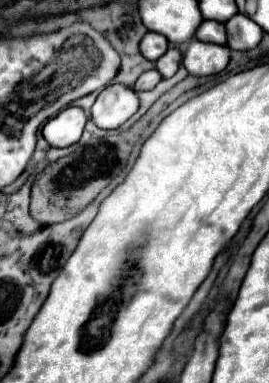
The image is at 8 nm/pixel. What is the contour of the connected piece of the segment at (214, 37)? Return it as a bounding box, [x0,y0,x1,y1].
[196,21,226,45]

